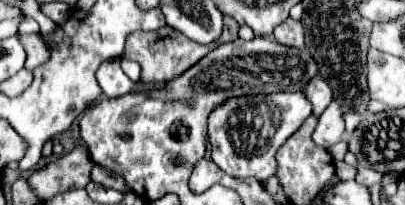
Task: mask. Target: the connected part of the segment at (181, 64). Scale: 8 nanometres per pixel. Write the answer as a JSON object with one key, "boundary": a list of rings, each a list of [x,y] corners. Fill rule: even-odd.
{"boundary":[[[223,17],[223,33],[217,39],[217,43],[213,41],[213,45],[197,45],[195,41],[189,41],[183,33],[177,33],[171,27],[161,27],[153,33],[145,33],[145,31],[137,31],[127,39],[127,47],[125,47],[125,59],[133,59],[141,65],[141,81],[143,83],[167,83],[179,75],[183,75],[189,65],[201,61],[209,51],[217,49],[223,43],[235,41],[237,37],[237,23],[231,17]],[[137,49],[139,49],[139,57],[137,57]],[[179,51],[179,53],[177,53]]]}

